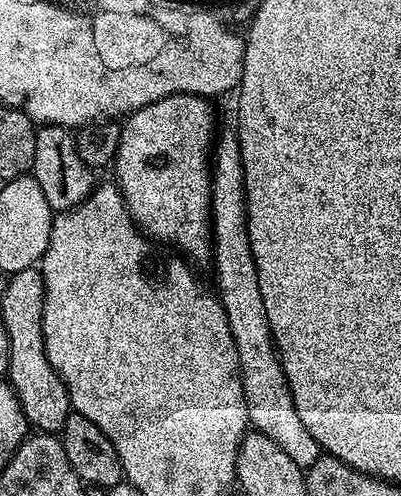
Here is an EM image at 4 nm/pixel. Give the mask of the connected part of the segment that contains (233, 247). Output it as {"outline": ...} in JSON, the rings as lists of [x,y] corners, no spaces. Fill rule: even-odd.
{"outline":[[[234,132],[219,133],[212,147],[210,225],[212,263],[214,274],[218,277],[216,293],[222,299],[222,307],[228,316],[232,340],[236,340],[250,426],[257,433],[268,436],[268,440],[272,440],[272,444],[276,444],[276,448],[280,448],[290,459],[296,460],[298,466],[309,468],[320,457],[320,447],[308,428],[304,428],[300,412],[296,412],[290,385],[282,371],[282,363],[278,361],[278,351],[270,334],[268,312],[264,312],[264,296],[260,296],[260,280],[256,276],[256,264],[248,236],[244,164],[238,136]]]}

